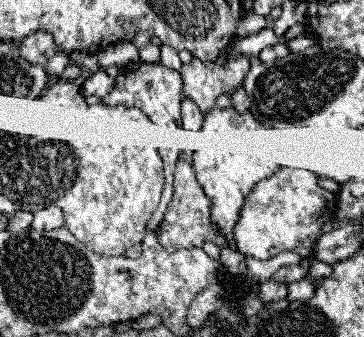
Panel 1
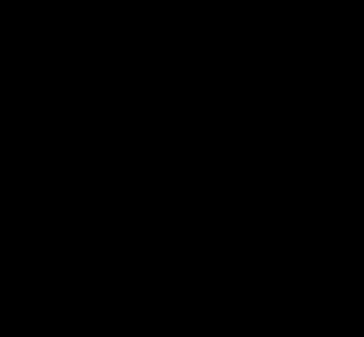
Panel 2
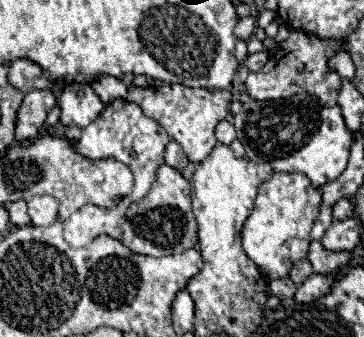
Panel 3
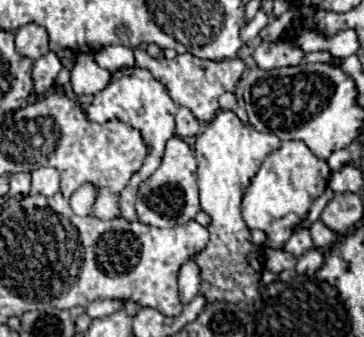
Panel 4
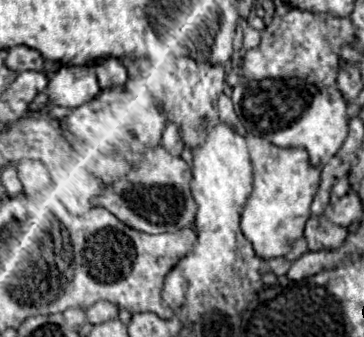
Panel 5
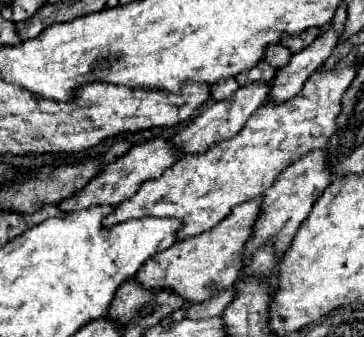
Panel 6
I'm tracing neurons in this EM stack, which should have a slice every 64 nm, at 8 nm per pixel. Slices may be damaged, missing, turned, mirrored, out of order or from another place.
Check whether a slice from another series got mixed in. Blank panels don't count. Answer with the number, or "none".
6

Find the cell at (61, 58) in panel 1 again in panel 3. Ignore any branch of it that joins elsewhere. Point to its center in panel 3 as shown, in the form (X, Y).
(36, 106)

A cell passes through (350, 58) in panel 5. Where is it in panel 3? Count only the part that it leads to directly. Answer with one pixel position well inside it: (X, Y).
(342, 63)

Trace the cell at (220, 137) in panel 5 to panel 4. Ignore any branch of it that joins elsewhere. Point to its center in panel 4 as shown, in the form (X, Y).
(230, 154)

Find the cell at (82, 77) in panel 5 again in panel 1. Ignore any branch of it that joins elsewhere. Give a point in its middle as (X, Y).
(100, 83)

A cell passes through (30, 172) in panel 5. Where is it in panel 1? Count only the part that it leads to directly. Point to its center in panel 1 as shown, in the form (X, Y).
(49, 218)

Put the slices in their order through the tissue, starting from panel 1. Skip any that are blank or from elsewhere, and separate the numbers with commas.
1, 4, 3, 5

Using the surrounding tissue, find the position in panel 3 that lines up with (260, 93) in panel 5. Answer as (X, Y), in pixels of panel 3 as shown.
(263, 120)

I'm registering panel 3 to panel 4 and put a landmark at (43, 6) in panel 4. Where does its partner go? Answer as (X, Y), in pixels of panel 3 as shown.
(35, 39)

